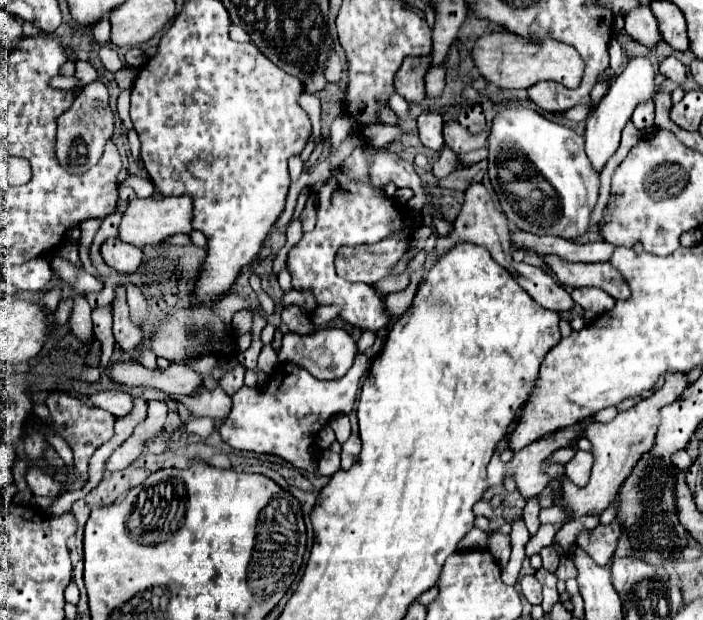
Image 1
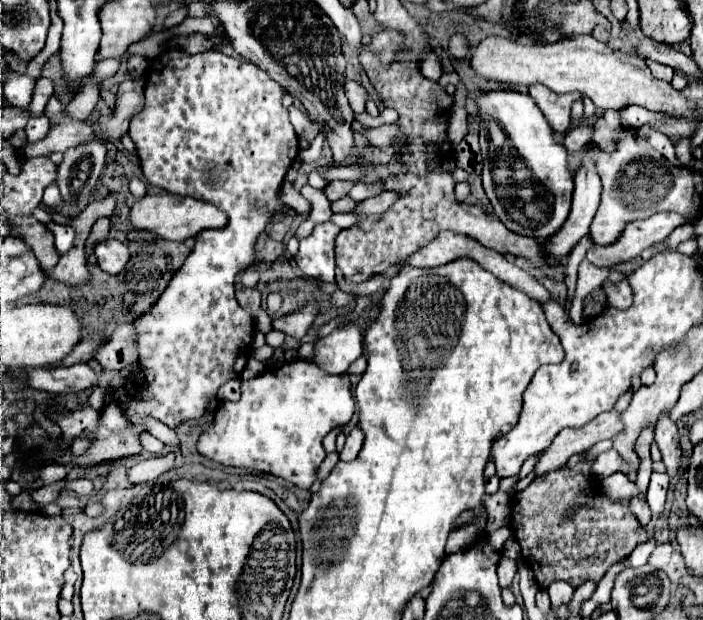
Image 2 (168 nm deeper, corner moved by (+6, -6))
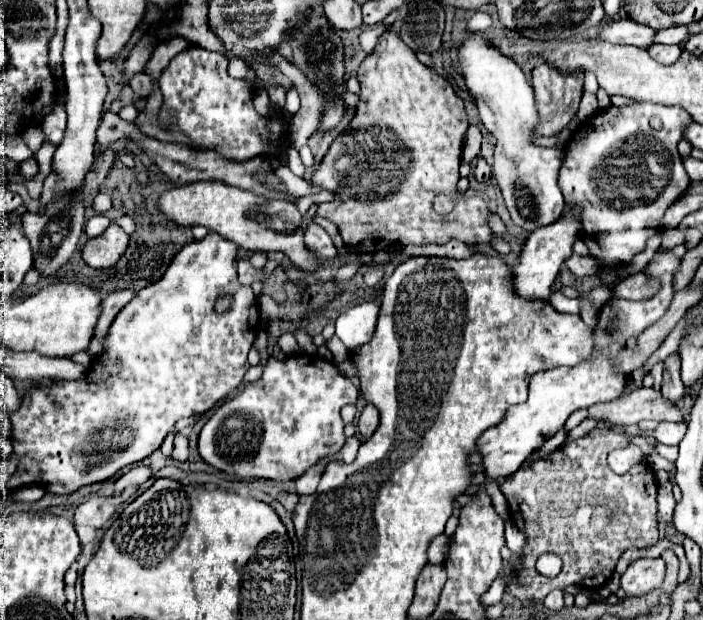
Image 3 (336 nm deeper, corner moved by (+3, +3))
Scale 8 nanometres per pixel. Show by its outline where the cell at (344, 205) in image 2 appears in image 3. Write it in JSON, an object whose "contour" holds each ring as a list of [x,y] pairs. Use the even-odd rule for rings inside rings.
{"contour":[[[280,167],[275,171],[275,174],[277,174],[285,186],[287,186],[288,192],[294,196],[305,196],[322,191],[320,186],[312,185],[305,179],[294,175],[288,167]]]}

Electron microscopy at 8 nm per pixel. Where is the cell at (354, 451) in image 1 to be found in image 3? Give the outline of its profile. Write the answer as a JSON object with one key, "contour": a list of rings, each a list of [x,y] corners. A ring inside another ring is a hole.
{"contour":[[[367,404],[359,416],[357,428],[359,428],[363,438],[369,438],[377,430],[377,426],[379,426],[379,410],[373,404]]]}

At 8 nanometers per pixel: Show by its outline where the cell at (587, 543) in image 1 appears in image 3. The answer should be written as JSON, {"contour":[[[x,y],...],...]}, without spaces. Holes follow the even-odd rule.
{"contour":[[[595,428],[589,434],[565,442],[557,452],[543,458],[529,458],[523,466],[499,486],[505,498],[509,500],[509,512],[513,514],[513,524],[525,534],[523,560],[519,570],[511,568],[511,576],[507,576],[507,592],[521,602],[541,602],[551,590],[565,588],[575,584],[585,590],[597,590],[605,586],[615,572],[615,564],[621,554],[631,548],[653,546],[659,540],[657,532],[657,482],[655,472],[649,464],[637,464],[627,474],[615,474],[607,464],[607,454],[615,448],[629,446],[629,436],[613,430],[613,428]],[[543,552],[555,552],[563,560],[563,570],[557,578],[541,576],[535,570],[535,562]]]}

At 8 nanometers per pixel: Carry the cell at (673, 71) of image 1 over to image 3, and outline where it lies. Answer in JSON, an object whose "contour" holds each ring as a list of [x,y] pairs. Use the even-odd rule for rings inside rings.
{"contour":[[[653,44],[651,48],[647,48],[647,52],[651,54],[653,60],[657,60],[659,64],[673,64],[679,54],[681,54],[681,46],[665,46],[665,44]]]}

